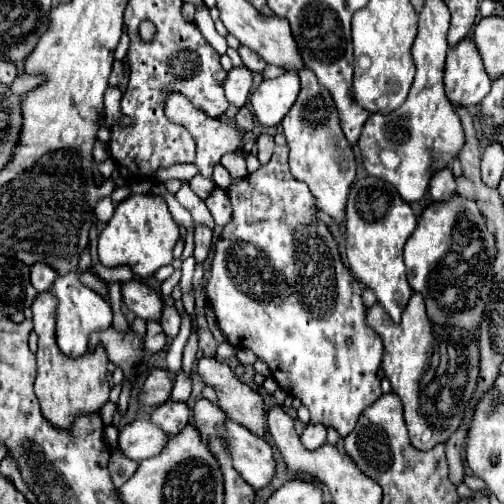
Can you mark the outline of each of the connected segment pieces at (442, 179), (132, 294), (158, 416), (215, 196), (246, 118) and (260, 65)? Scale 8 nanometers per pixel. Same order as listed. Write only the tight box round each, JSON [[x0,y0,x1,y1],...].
[[428,168,456,202],[120,280,162,320],[150,402,190,436],[206,188,232,226],[236,106,254,132],[238,46,266,74]]

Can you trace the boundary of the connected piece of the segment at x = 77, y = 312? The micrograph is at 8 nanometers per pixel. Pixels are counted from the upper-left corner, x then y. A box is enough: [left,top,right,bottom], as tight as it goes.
[52,276,112,356]

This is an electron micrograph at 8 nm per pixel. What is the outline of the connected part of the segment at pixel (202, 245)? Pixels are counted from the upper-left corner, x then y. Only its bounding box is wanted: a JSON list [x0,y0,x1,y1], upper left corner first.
[194,224,212,262]

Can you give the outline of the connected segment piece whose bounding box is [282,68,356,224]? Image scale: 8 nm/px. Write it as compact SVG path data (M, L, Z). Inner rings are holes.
M308 68L298 70L298 76L302 82L300 96L282 120L284 136L290 148L290 172L296 180L308 184L310 192L316 198L316 206L340 224L344 220L348 190L356 178L354 152L352 146L344 140L344 134L340 132L338 112L328 98L328 92L320 88L316 76Z

